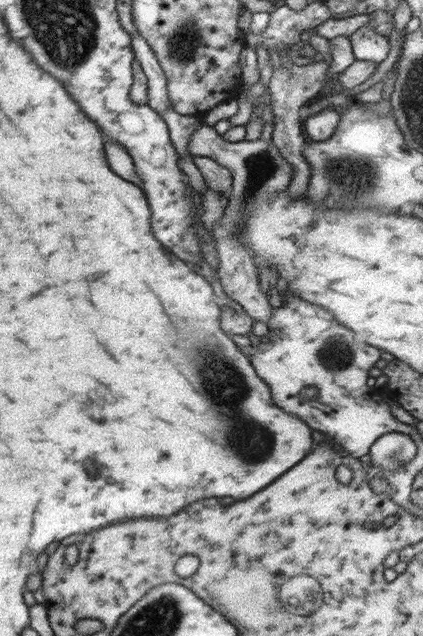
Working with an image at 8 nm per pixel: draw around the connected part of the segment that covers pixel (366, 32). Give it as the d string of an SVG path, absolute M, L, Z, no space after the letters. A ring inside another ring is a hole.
M361 27L350 40L356 60L379 64L387 59L390 43L387 37L375 33L375 28Z

